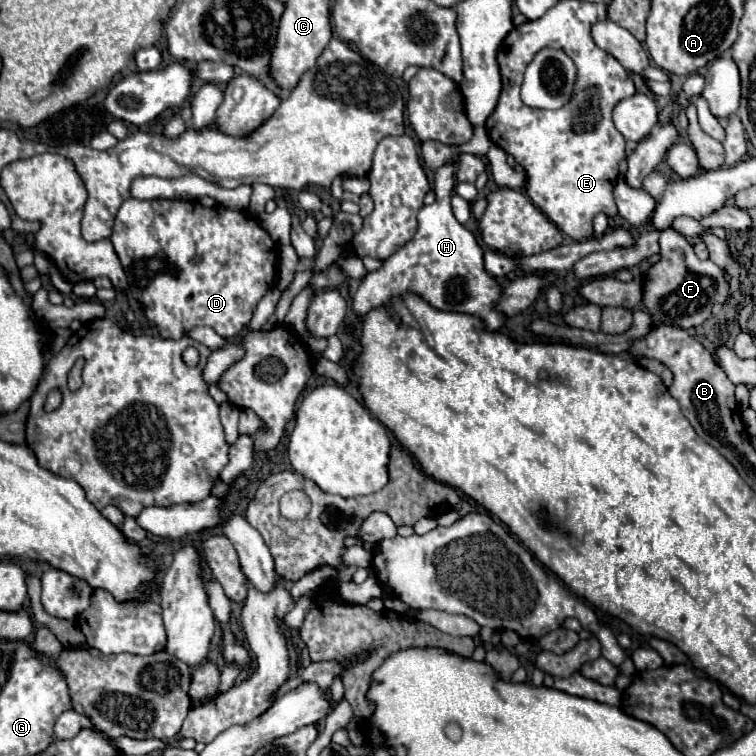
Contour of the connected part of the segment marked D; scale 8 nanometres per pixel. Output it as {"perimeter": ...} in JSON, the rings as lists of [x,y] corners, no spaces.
{"perimeter":[[[131,197],[123,201],[117,211],[111,243],[129,279],[127,295],[135,297],[147,307],[147,319],[153,321],[161,329],[161,335],[167,339],[179,339],[187,333],[187,329],[197,325],[213,327],[225,339],[235,337],[251,321],[255,305],[263,293],[275,285],[277,245],[247,211],[241,215],[239,211],[227,209],[223,205],[207,209],[197,201],[145,201]]]}

